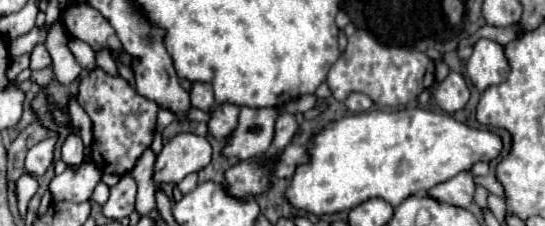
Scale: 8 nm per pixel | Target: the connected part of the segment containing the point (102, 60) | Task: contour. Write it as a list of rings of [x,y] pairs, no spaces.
[[[101,50],[99,54],[97,54],[97,66],[99,68],[103,68],[107,74],[111,74],[111,76],[119,76],[119,70],[117,70],[117,62],[111,58],[111,54],[109,52],[105,52],[105,50]]]

